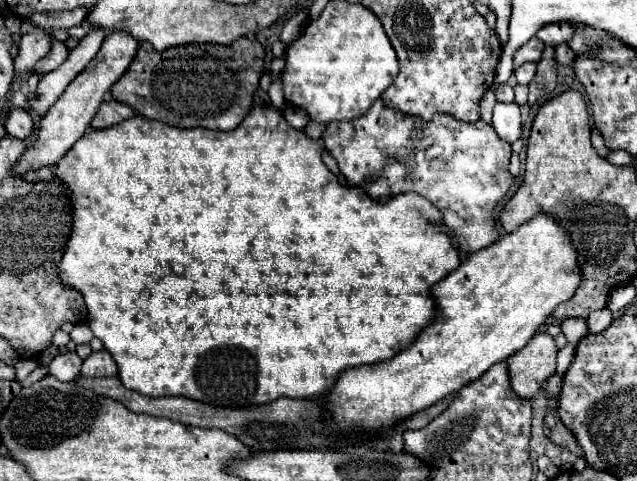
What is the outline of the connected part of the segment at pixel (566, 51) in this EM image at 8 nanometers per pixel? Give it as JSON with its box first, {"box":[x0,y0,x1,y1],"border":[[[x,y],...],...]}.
{"box":[555,44,577,64],"border":[[[559,44],[559,46],[555,48],[555,60],[557,60],[559,64],[573,64],[575,58],[577,58],[577,54],[575,54],[567,44]]]}

